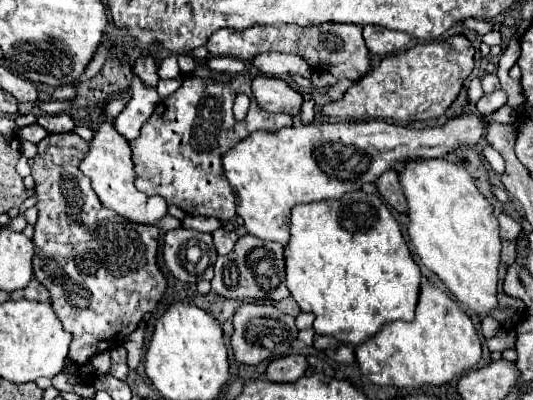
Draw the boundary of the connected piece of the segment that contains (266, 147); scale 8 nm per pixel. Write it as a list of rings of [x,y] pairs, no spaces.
[[[505,104],[493,116],[487,116],[487,118],[477,116],[477,114],[467,114],[467,116],[463,114],[443,126],[433,126],[425,130],[409,130],[409,128],[387,124],[381,120],[301,124],[301,126],[287,126],[277,132],[257,130],[221,156],[221,168],[237,196],[237,216],[245,220],[247,232],[263,240],[285,244],[285,240],[289,240],[289,208],[293,208],[295,204],[309,204],[309,202],[319,202],[327,198],[339,198],[345,192],[359,190],[363,184],[377,180],[377,176],[389,170],[393,162],[403,162],[409,158],[443,158],[445,154],[455,152],[463,146],[475,146],[483,138],[487,122],[513,124],[515,110]]]

